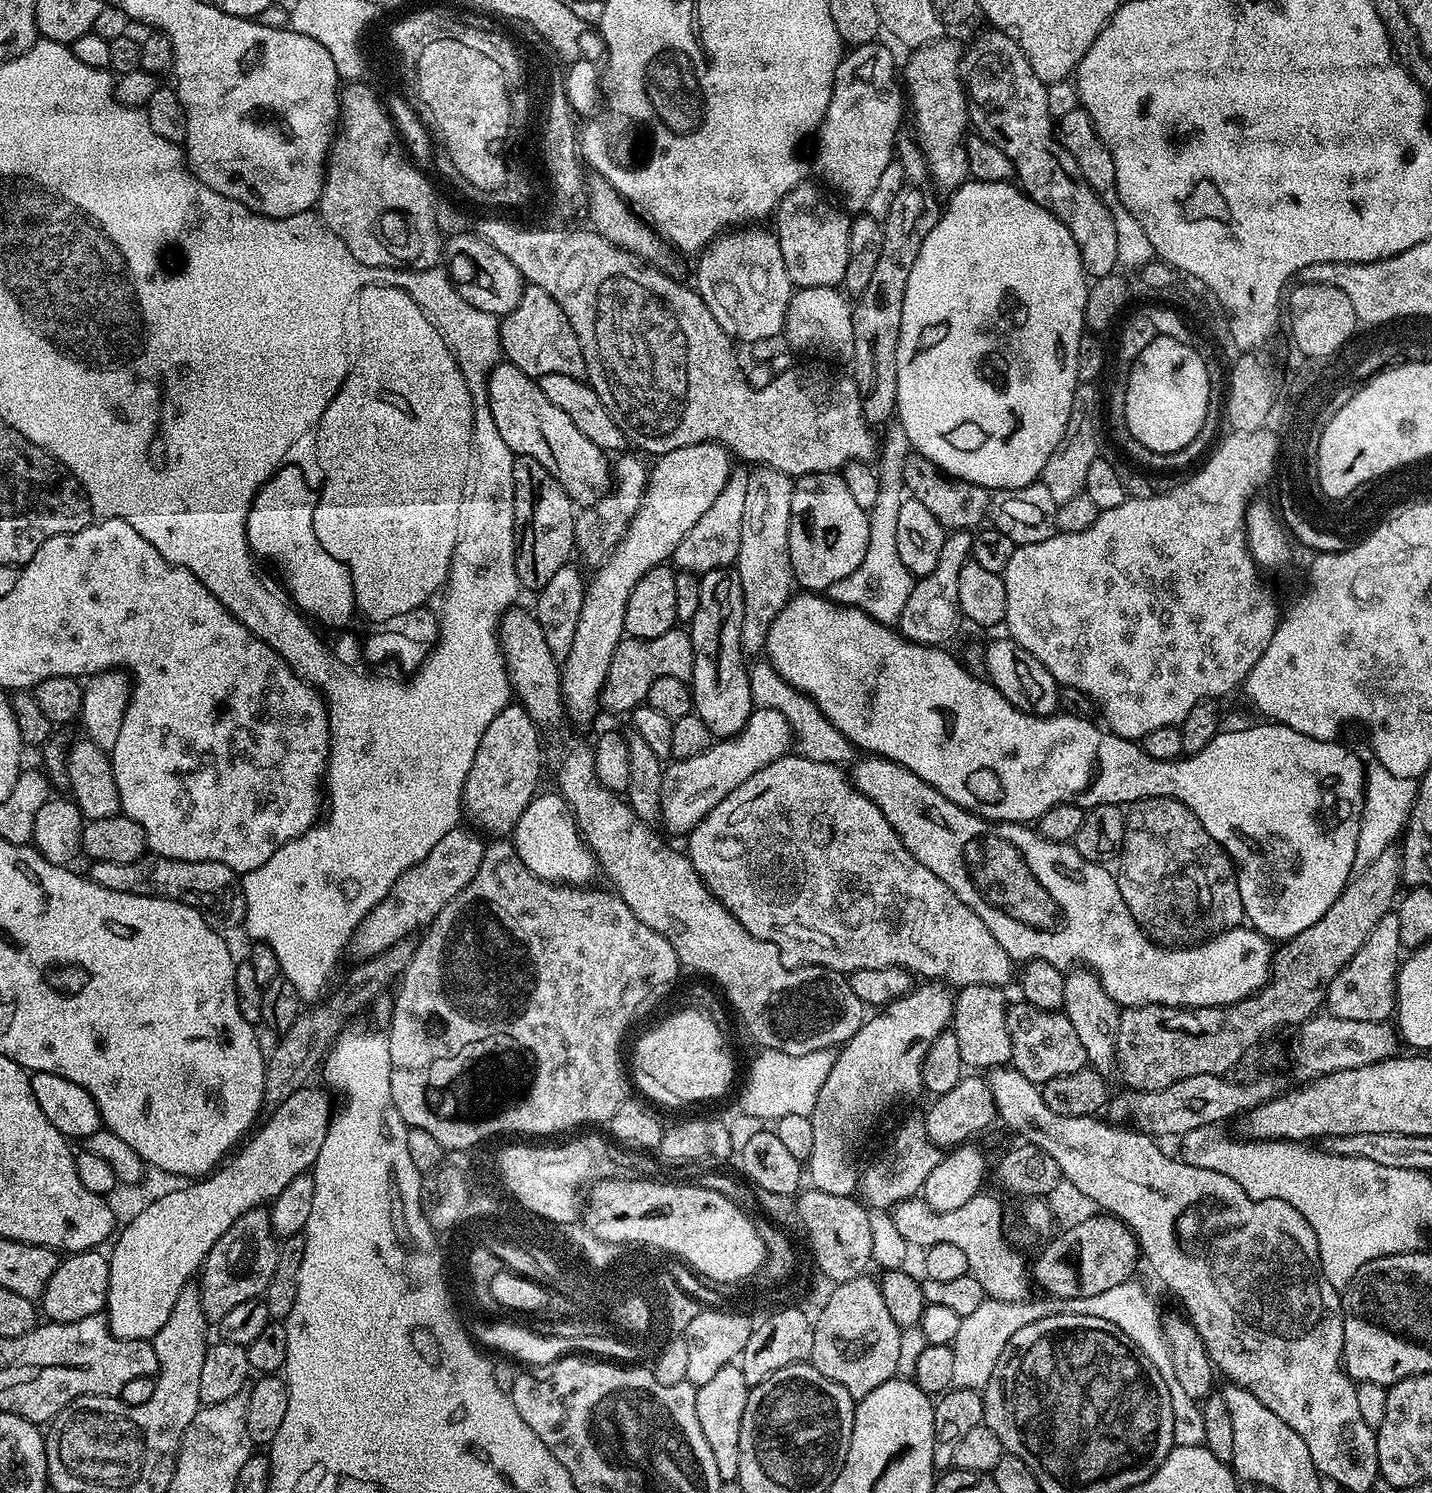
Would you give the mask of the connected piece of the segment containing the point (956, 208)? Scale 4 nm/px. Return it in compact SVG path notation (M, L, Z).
M969 179L947 197L940 213L940 220L926 234L918 262L910 270L910 282L906 282L906 298L902 302L902 326L898 334L896 365L898 366L898 398L896 416L905 427L913 449L919 455L930 458L949 476L974 482L978 486L1021 488L1037 483L1043 477L1046 461L1062 442L1066 426L1070 422L1072 403L1076 393L1078 370L1078 342L1085 336L1084 311L1088 297L1089 277L1082 266L1078 246L1066 230L1066 226L1054 214L1047 212L1012 182L982 182Z

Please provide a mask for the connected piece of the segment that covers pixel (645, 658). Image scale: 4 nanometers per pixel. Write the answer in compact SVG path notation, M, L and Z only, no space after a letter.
M683 627L671 628L666 634L649 640L625 638L614 650L614 662L610 662L610 674L606 674L604 689L600 695L601 709L608 712L631 713L645 703L646 690L660 676L691 681L694 670L694 646L692 637Z

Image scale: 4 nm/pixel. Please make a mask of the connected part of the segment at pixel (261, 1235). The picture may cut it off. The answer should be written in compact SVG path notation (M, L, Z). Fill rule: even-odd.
M267 1207L255 1208L238 1218L234 1226L230 1226L230 1230L226 1230L226 1234L214 1242L199 1273L198 1291L204 1317L210 1322L218 1322L226 1318L234 1306L263 1297L264 1291L270 1286L270 1278L274 1278L280 1249Z

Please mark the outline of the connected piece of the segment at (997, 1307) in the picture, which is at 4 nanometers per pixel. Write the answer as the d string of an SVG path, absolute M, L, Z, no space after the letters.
M1046 1294L1037 1297L1018 1303L1004 1303L1001 1300L986 1298L973 1313L961 1317L958 1331L951 1343L954 1354L951 1378L953 1387L979 1391L988 1384L990 1374L993 1373L994 1366L997 1365L998 1358L1010 1338L1024 1326L1052 1315L1053 1308L1050 1307L1055 1306L1055 1299Z

